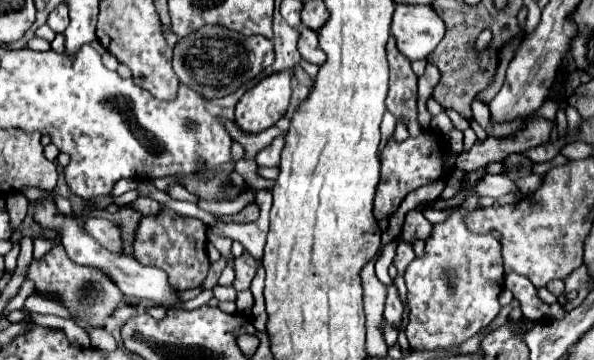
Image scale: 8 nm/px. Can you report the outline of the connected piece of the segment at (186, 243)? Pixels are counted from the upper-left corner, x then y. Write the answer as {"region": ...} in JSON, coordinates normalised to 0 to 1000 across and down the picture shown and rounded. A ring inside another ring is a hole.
{"region":[[[274,583],[268,600],[241,600],[231,656],[227,656],[227,717],[237,733],[261,733],[274,744],[285,767],[288,794],[298,806],[315,806],[338,794],[348,750],[352,750],[352,717],[348,717],[348,628],[332,606],[308,606],[298,600],[288,583]]]}

